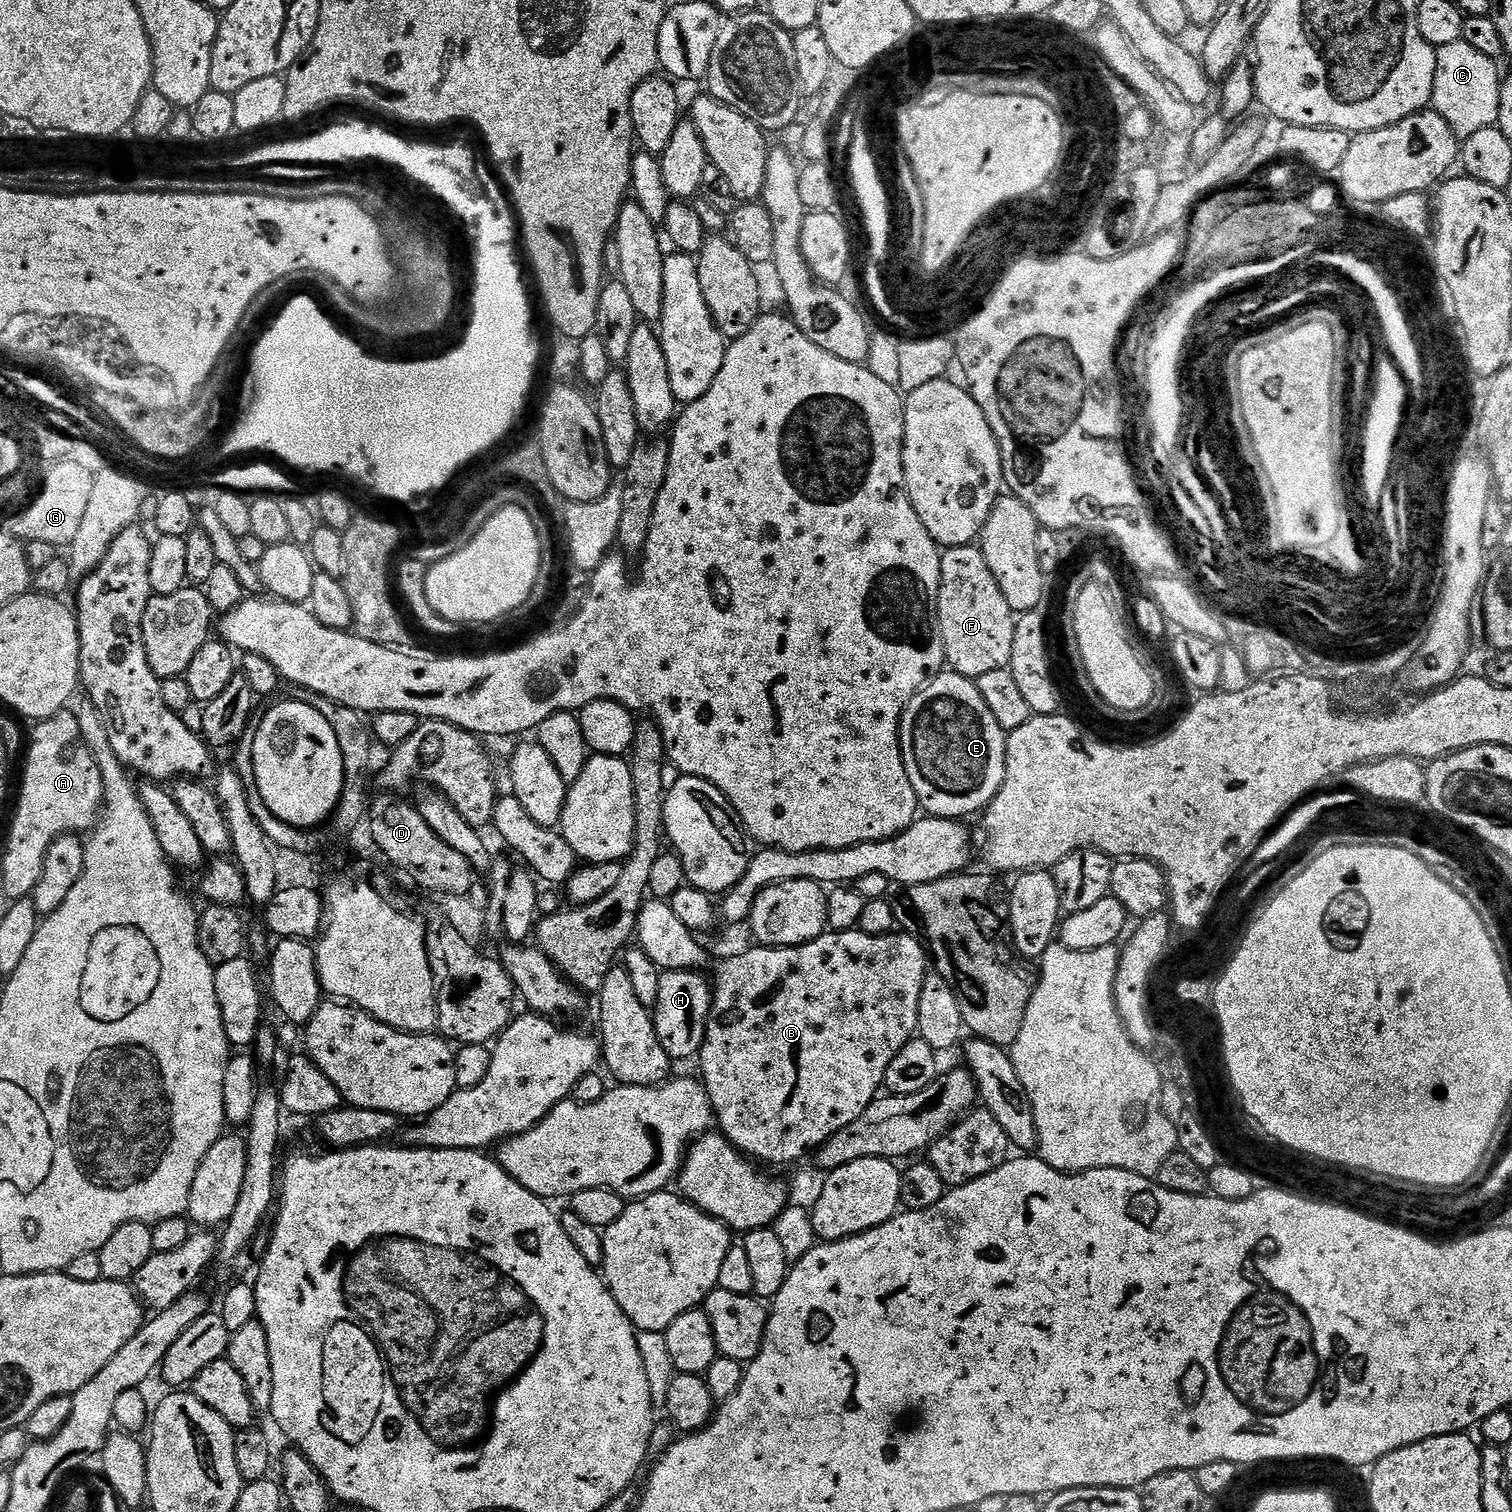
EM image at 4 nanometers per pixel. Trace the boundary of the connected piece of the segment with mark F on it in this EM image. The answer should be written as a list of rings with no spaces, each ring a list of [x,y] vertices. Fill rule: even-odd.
[[[963,544],[957,548],[943,549],[940,558],[940,589],[936,599],[936,623],[940,637],[944,643],[944,659],[947,667],[967,680],[979,678],[989,670],[1002,670],[1012,663],[1014,654],[1014,630],[1017,613],[1012,611],[1010,602],[1006,602],[1006,594],[1002,594],[1002,586],[990,574],[990,566],[986,566],[986,558],[979,547]]]

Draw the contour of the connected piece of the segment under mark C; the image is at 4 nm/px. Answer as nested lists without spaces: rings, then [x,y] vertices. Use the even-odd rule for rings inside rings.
[[[1465,40],[1450,42],[1450,46],[1442,46],[1436,49],[1436,73],[1434,74],[1431,107],[1442,118],[1446,118],[1446,122],[1452,127],[1456,137],[1466,138],[1470,134],[1478,134],[1478,130],[1486,130],[1497,123],[1499,92],[1502,81],[1502,74],[1500,74],[1498,65],[1500,64],[1495,59],[1474,49]]]

